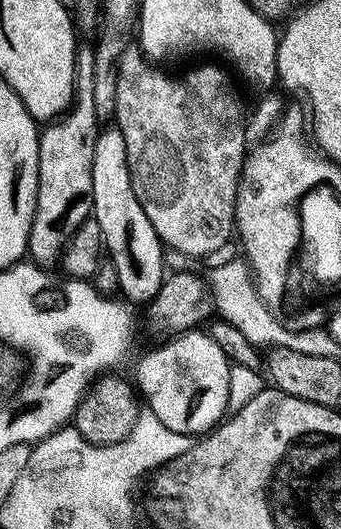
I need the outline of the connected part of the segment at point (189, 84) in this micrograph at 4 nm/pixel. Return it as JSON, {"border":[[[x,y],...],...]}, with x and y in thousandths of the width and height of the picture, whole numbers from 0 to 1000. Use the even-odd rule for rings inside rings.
{"border":[[[375,89],[355,104],[352,121],[343,127],[343,206],[334,236],[337,242],[352,244],[370,270],[381,344],[390,346],[393,365],[478,461],[496,471],[534,474],[540,482],[578,490],[595,490],[595,486],[616,484],[619,478],[639,476],[669,454],[683,454],[692,414],[692,355],[704,350],[704,329],[721,295],[721,268],[716,265],[721,202],[716,206],[716,191],[704,185],[701,172],[680,163],[680,153],[669,147],[666,134],[672,136],[672,132],[654,121],[645,123],[587,123],[578,130],[557,132],[543,146],[490,146],[469,132],[478,129],[460,127],[419,106],[408,91]]]}

